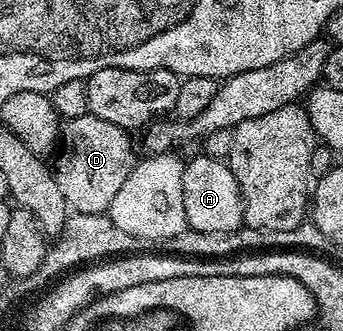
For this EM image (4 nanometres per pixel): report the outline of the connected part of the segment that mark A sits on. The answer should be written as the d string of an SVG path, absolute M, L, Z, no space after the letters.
M197 154L185 163L182 174L182 206L186 206L186 222L193 232L222 234L245 227L244 196L234 174L223 160Z

